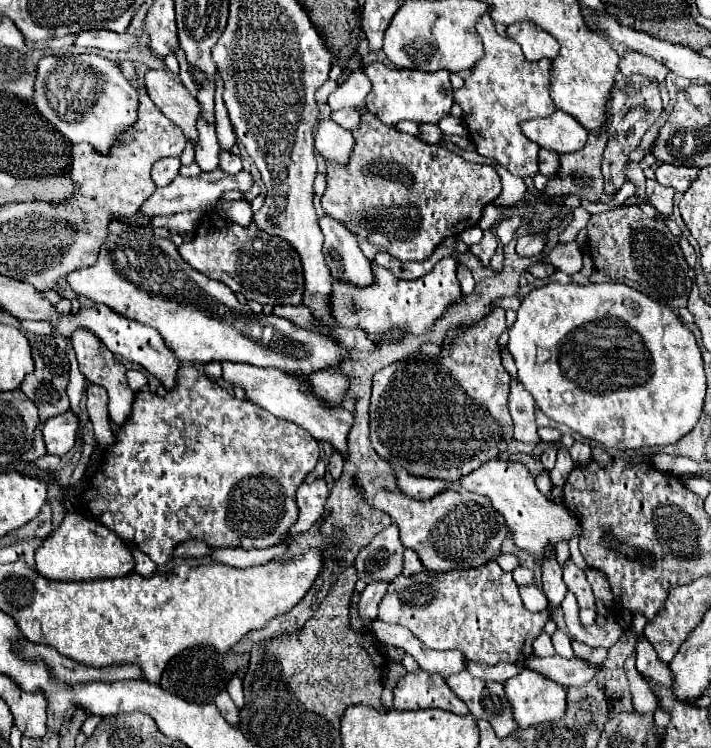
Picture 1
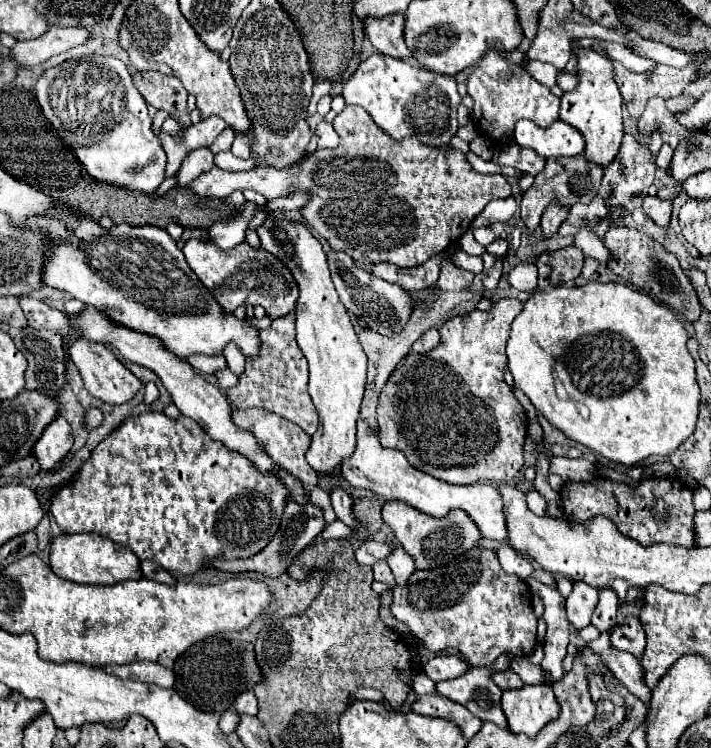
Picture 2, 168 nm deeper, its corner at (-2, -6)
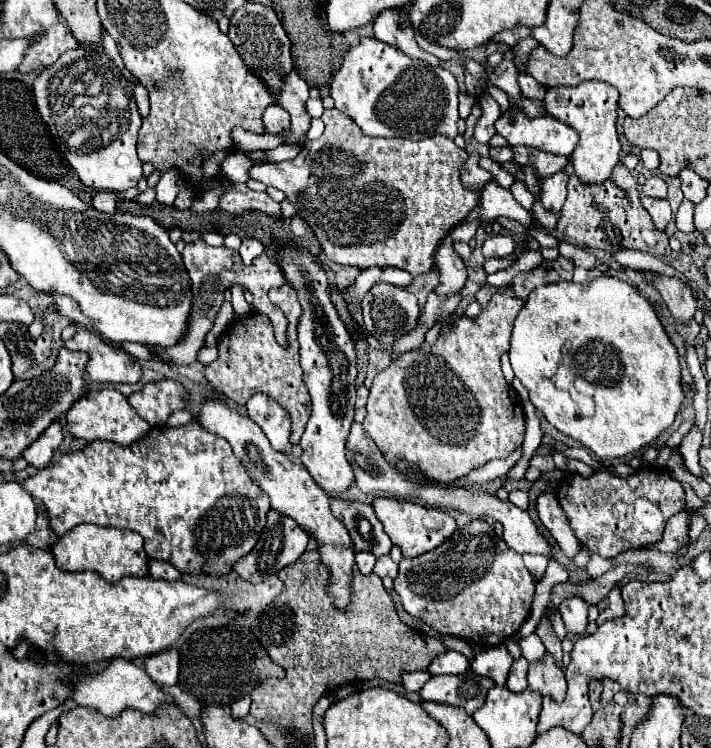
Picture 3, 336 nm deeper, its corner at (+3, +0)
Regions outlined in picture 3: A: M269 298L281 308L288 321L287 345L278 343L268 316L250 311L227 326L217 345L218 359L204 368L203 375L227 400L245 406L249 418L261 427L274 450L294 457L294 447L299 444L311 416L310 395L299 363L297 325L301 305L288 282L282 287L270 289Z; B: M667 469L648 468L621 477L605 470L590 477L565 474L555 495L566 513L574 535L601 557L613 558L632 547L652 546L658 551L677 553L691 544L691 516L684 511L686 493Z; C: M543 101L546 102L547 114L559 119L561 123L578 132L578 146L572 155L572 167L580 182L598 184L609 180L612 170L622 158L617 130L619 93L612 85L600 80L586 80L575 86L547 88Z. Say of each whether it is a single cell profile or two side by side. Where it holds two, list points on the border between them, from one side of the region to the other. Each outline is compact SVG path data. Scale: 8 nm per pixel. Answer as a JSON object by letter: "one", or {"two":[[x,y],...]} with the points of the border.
{"A":{"two":[[245,405],[254,392],[268,394],[288,413],[291,421],[289,440],[295,445]]},"B":{"two":[[683,510],[679,510],[667,522],[659,541],[651,545]]},"C":"one"}

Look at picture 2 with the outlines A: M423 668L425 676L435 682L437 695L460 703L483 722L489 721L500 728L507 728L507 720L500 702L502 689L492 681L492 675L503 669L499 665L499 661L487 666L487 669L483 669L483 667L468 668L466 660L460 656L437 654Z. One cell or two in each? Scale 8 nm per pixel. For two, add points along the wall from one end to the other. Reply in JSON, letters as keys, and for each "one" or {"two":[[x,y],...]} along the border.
{"A":{"two":[[468,669],[459,676],[443,679],[435,683]]}}

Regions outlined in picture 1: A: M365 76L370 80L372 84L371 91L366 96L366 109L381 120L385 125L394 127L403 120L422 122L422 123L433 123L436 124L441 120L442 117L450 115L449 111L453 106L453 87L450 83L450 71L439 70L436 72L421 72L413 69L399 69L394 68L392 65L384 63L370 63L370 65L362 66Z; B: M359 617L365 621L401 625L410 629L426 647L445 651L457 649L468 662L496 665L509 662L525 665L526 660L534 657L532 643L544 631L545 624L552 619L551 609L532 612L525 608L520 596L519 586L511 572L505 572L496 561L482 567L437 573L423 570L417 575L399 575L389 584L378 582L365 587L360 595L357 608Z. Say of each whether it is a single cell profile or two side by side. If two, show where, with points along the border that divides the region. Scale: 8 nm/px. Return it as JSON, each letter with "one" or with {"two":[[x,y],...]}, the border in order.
{"A":"one","B":{"two":[[388,584],[378,603],[378,619]]}}

